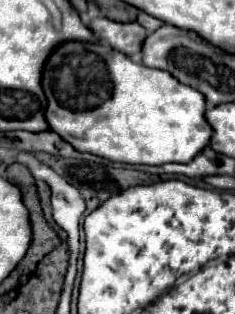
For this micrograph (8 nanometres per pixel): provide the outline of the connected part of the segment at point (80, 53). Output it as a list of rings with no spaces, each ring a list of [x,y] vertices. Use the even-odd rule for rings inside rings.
[[[65,42],[61,44],[43,72],[43,90],[47,96],[45,118],[53,132],[67,140],[75,150],[89,152],[111,162],[125,164],[147,164],[161,166],[167,162],[191,162],[197,152],[201,152],[213,136],[213,128],[205,118],[205,96],[195,88],[189,88],[165,70],[149,68],[145,64],[133,62],[129,56],[109,48],[107,44],[85,44],[85,42]]]

